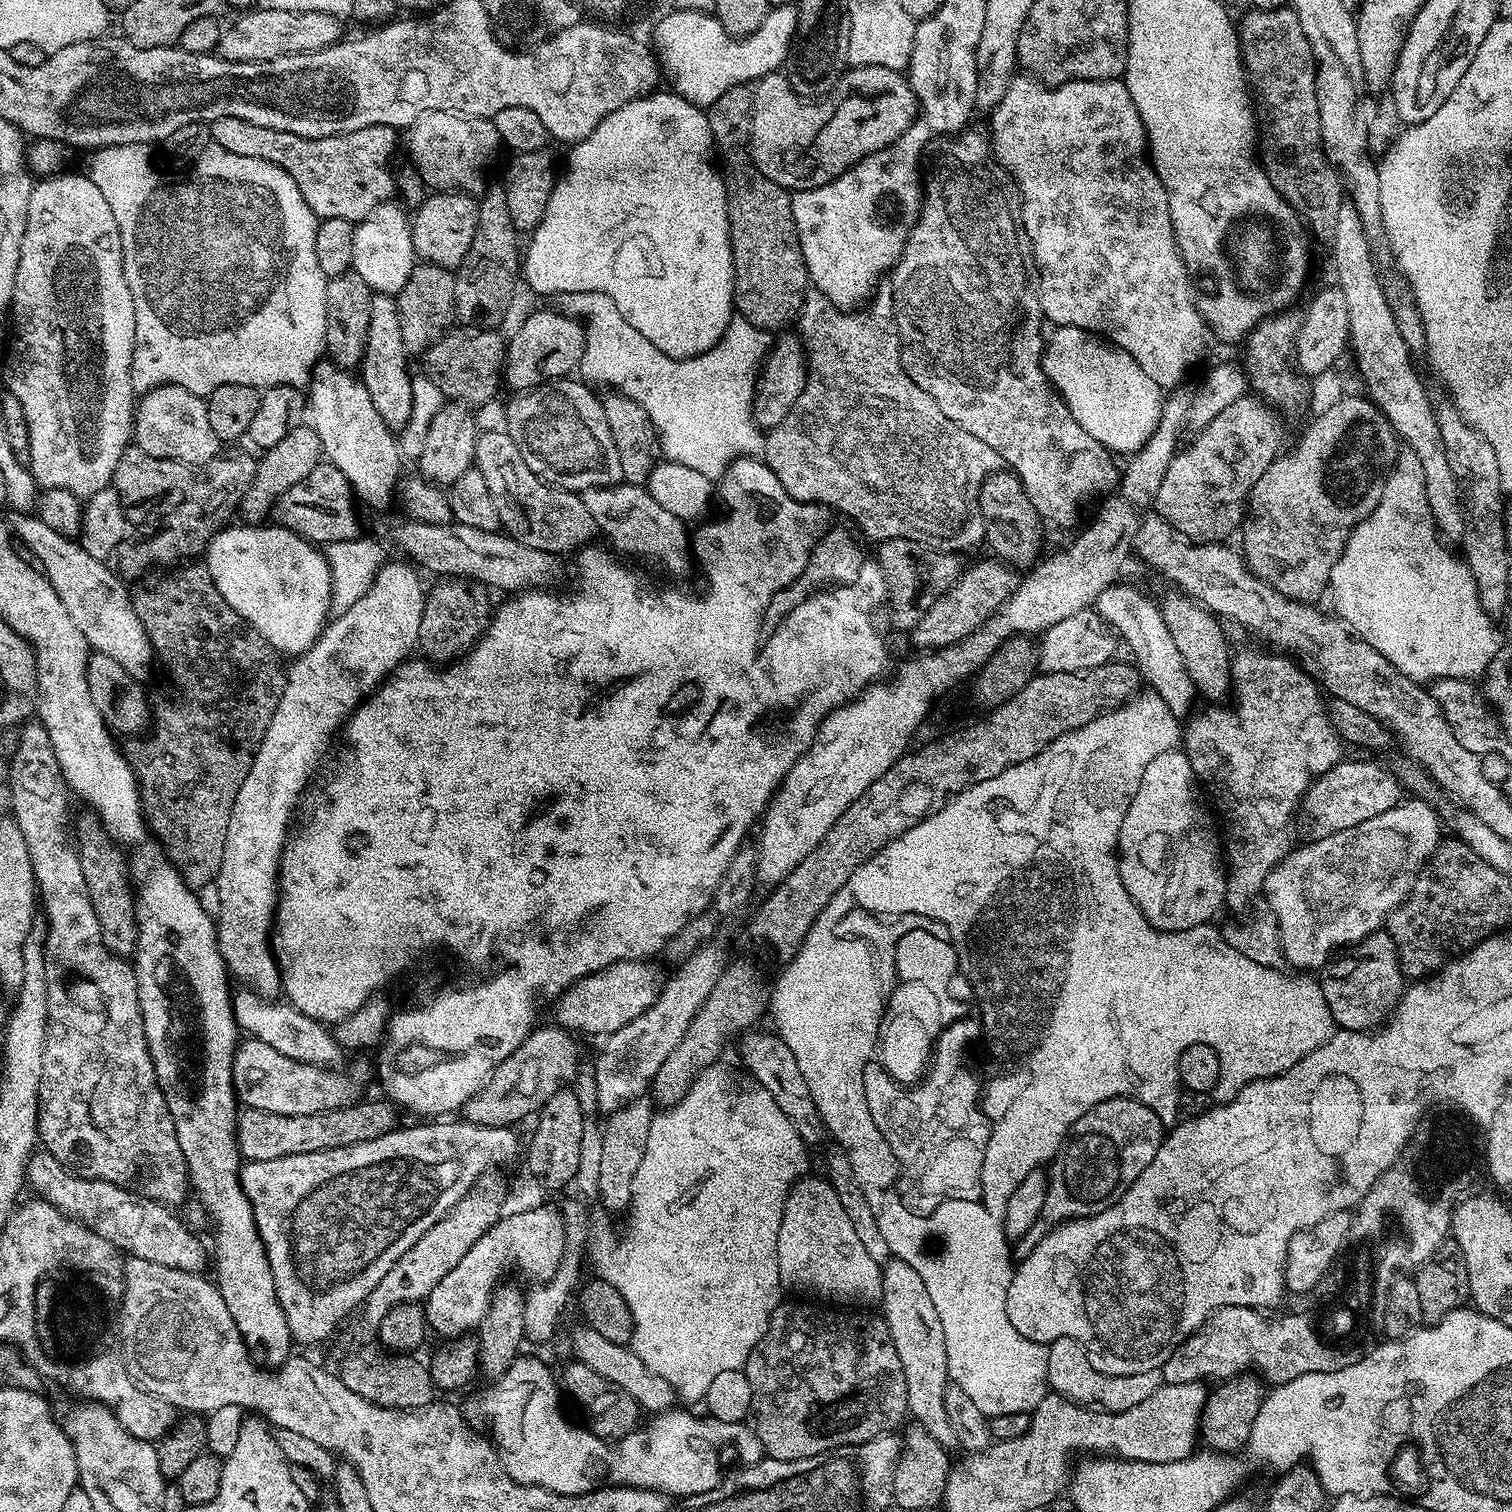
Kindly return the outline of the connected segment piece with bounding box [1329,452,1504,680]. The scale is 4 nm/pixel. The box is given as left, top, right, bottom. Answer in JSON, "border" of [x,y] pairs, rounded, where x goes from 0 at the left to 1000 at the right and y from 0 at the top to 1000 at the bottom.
{"border":[[[933,299],[927,301],[921,313],[915,319],[913,324],[913,331],[911,332],[907,340],[901,342],[890,356],[884,370],[881,372],[880,382],[879,384],[879,392],[882,398],[884,408],[889,411],[895,419],[899,423],[909,427],[915,435],[916,435],[923,442],[933,448],[937,448],[938,446],[944,446],[946,448],[956,447],[958,448],[974,449],[978,448],[984,441],[987,435],[992,431],[992,428],[995,425],[995,421],[988,414],[987,408],[983,405],[979,400],[979,395],[977,393],[977,386],[975,385],[974,380],[970,372],[964,369],[958,364],[959,363],[954,357],[950,352],[948,341],[946,340],[944,329],[942,324],[942,315],[940,308]]]}

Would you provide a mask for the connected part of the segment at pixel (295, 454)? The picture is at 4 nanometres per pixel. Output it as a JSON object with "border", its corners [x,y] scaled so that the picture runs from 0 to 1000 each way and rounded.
{"border":[[[194,282],[189,287],[189,290],[187,290],[187,292],[184,292],[184,295],[177,297],[170,304],[169,313],[165,319],[165,321],[160,327],[157,334],[157,340],[162,347],[169,348],[175,344],[177,341],[181,341],[181,337],[185,334],[185,329],[189,327],[189,324],[192,324],[192,321],[194,321],[197,319],[200,319],[200,316],[202,316],[202,313],[205,313],[205,311],[208,311],[213,306],[213,297],[210,287],[206,282]]]}

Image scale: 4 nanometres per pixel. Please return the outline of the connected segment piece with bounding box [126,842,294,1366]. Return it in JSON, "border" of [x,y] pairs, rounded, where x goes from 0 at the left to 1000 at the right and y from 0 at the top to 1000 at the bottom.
{"border":[[[105,558],[93,558],[88,562],[87,566],[86,563],[86,571],[84,572],[83,576],[86,580],[87,584],[89,585],[89,608],[90,610],[90,626],[89,628],[89,642],[90,644],[90,654],[91,655],[91,665],[94,668],[94,679],[97,684],[98,689],[98,696],[102,702],[102,708],[103,712],[106,716],[107,724],[110,726],[110,731],[114,737],[115,742],[115,747],[118,750],[118,758],[120,758],[120,763],[124,769],[124,782],[132,790],[132,794],[135,796],[136,801],[140,804],[140,810],[143,812],[143,828],[142,825],[142,839],[143,836],[143,844],[142,843],[142,849],[147,856],[147,861],[149,861],[149,866],[152,866],[152,872],[155,872],[157,875],[157,880],[159,881],[162,889],[164,890],[167,897],[173,903],[175,903],[185,903],[190,899],[192,895],[194,894],[194,887],[193,886],[193,880],[189,874],[189,869],[187,866],[187,864],[184,861],[184,856],[181,853],[181,843],[179,840],[179,835],[177,830],[175,826],[173,819],[169,813],[169,806],[168,806],[168,800],[167,796],[164,794],[164,790],[162,790],[161,784],[159,783],[159,773],[160,772],[160,765],[159,763],[159,759],[156,755],[156,741],[157,740],[157,726],[156,724],[156,720],[153,717],[153,703],[155,702],[155,697],[156,696],[156,691],[157,690],[157,678],[156,677],[156,672],[153,670],[153,663],[155,661],[154,657],[151,657],[151,648],[152,649],[152,644],[148,639],[148,634],[146,630],[146,627],[143,624],[143,612],[141,606],[138,606],[136,601],[132,599],[132,595],[129,589],[125,587],[121,579],[119,579],[119,575],[114,573],[111,567],[109,566],[108,560]]]}

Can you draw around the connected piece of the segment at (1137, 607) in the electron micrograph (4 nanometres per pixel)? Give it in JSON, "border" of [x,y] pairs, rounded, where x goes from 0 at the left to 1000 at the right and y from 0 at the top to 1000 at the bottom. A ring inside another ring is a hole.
{"border":[[[736,386],[730,390],[728,394],[727,402],[729,407],[741,413],[740,420],[749,429],[756,450],[757,448],[760,452],[759,453],[769,462],[778,475],[782,474],[788,468],[790,462],[792,462],[792,457],[789,448],[784,442],[784,438],[782,438],[782,433],[780,432],[774,417],[771,415],[768,401],[750,389]]]}

